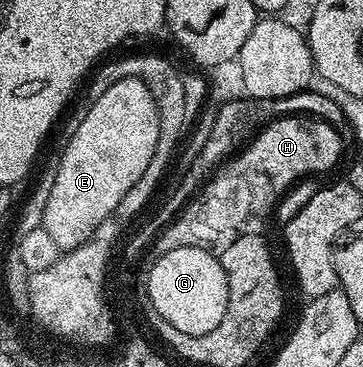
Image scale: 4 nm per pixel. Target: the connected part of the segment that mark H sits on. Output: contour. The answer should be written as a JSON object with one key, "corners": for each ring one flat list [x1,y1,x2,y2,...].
{"corners":[[304,113,272,120,220,167,195,197,189,198,180,214,156,236,154,247,163,253,173,251,177,245,227,245,243,235,261,234,268,214,275,209,287,187,294,186,303,175,320,175,339,161,340,139,341,132,335,131,325,119]]}

